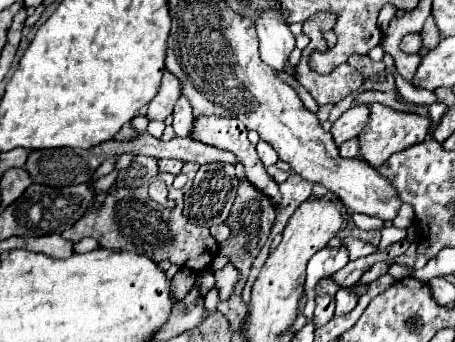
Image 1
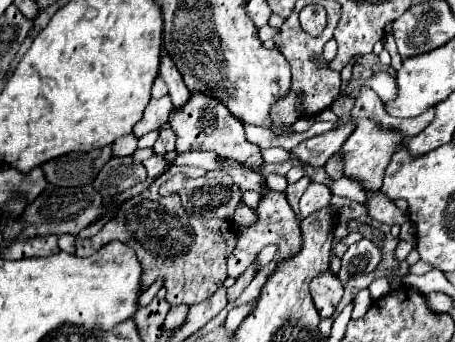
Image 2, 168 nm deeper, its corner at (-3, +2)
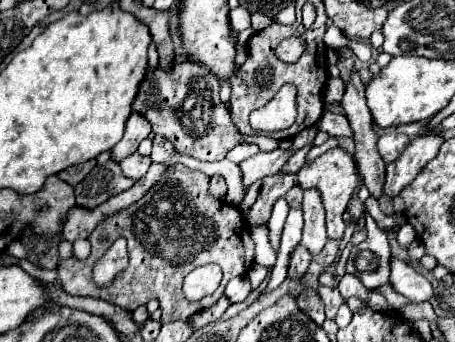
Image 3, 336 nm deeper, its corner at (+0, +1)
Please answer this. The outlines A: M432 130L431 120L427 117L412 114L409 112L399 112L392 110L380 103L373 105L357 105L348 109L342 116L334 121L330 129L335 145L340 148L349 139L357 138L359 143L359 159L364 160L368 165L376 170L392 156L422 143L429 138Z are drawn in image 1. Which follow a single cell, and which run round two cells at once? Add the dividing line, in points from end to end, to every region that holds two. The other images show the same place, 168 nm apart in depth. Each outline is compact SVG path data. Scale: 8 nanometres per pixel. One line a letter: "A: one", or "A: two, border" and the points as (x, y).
A: two, border (369, 106), (367, 120), (357, 134), (357, 137)

